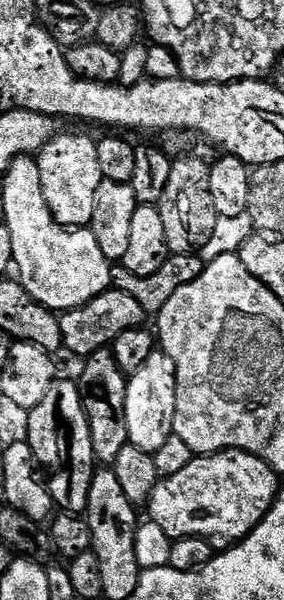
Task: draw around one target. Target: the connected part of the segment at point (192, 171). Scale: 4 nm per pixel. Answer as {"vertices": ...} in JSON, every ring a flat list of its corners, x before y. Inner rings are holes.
{"vertices":[[173,158,167,189,163,191,159,203,170,254,196,254,201,251,203,244,207,244,207,240,211,240,211,235,215,232,218,216,211,200,209,167,210,163,201,158]]}

